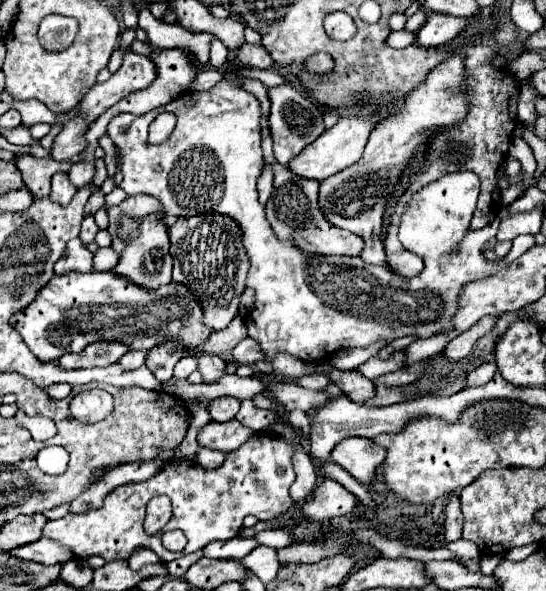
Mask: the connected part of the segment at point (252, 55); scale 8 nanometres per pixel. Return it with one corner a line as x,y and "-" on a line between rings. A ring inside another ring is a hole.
244,44
238,50
238,60
248,66
248,68
262,68
268,70
274,66
274,60
270,58
270,54
264,50
264,46
252,46
252,44

